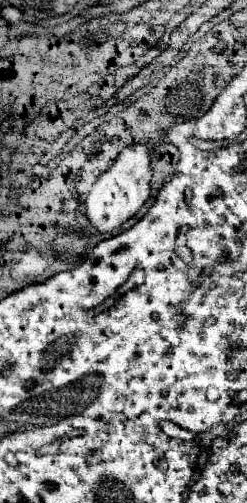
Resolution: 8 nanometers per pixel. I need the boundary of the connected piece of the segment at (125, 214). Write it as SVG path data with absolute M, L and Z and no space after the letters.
M137 143L133 147L127 147L119 153L113 167L105 171L95 185L91 187L85 207L87 217L91 219L97 233L111 233L115 227L119 227L123 221L133 217L141 205L149 199L149 181L151 181L151 157L147 143Z

